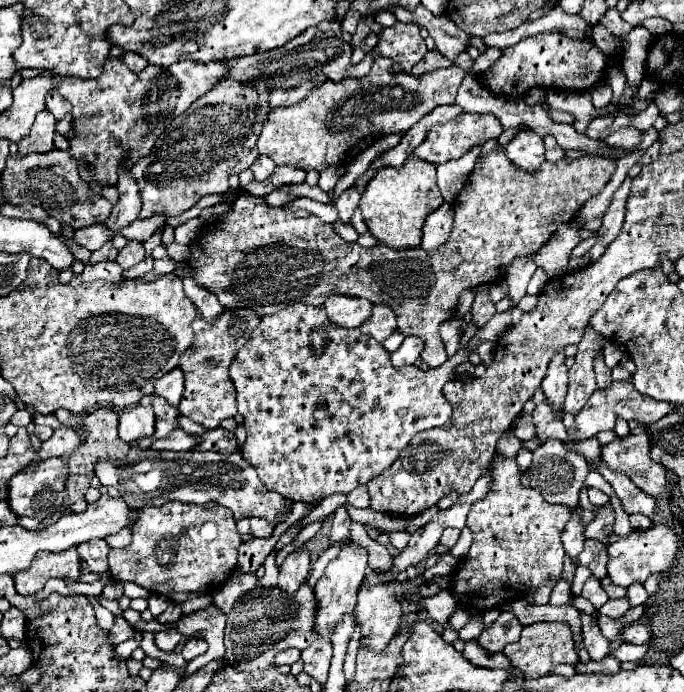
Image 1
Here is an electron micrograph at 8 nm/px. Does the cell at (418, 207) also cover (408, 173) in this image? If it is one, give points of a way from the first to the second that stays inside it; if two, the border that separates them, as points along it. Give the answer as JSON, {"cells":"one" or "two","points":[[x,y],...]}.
{"cells":"one","points":[[416,201]]}

